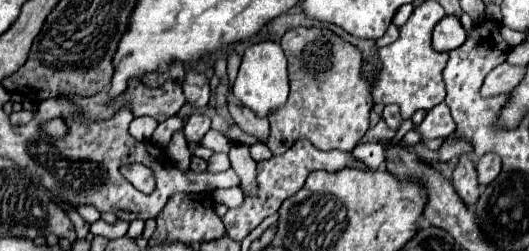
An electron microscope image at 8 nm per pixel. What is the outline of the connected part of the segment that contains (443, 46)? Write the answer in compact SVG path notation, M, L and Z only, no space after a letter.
M444 16L436 26L432 34L432 46L438 52L450 52L466 42L466 32L456 16Z

